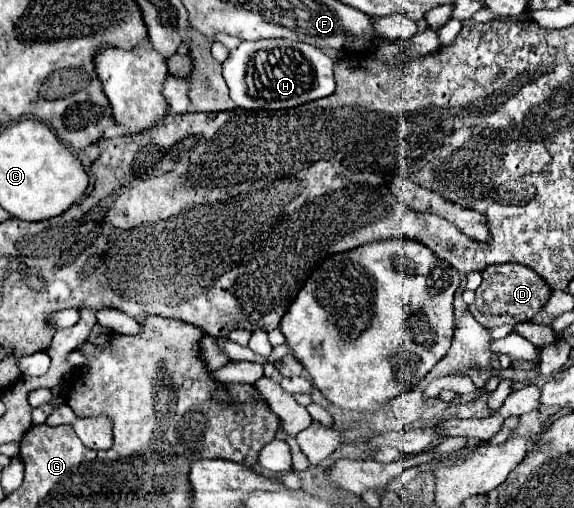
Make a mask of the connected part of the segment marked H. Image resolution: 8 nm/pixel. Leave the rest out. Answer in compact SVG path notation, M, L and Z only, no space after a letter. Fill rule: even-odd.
M287 39L241 41L223 63L223 77L231 99L241 109L291 109L335 91L335 61L317 47Z

